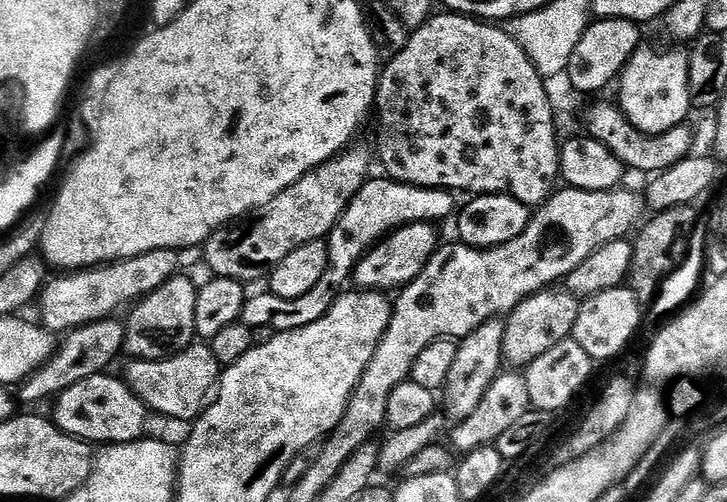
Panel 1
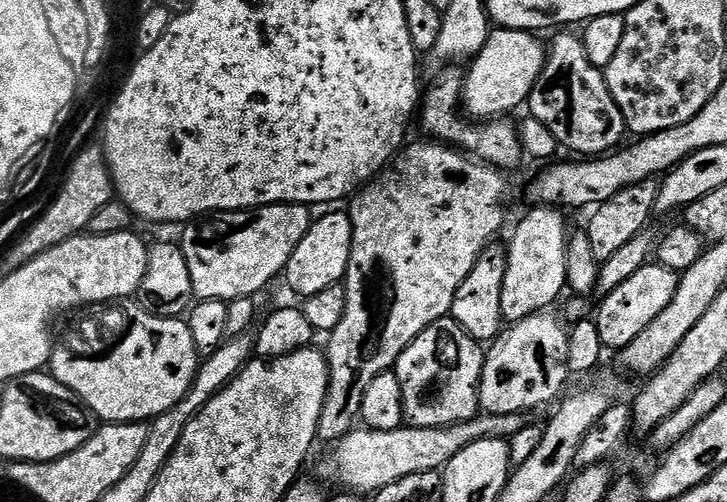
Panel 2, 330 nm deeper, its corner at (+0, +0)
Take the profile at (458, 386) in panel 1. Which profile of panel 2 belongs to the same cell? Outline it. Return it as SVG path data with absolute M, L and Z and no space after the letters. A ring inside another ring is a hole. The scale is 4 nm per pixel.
M536 206L531 210L533 212L517 226L512 241L506 244L508 265L502 282L502 314L508 322L551 309L551 304L566 292L570 227L564 221L564 212L556 206Z

